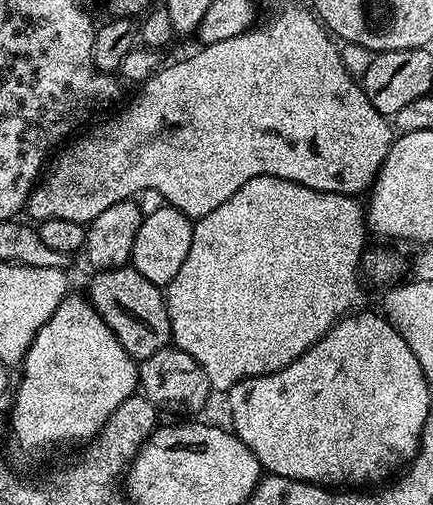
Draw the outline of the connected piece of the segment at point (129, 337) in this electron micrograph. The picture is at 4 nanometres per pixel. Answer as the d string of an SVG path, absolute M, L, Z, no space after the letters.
M130 264L115 270L101 270L92 275L89 300L131 358L149 358L169 346L171 325L165 294L160 287L145 280L145 276L141 276L141 272L137 272Z

